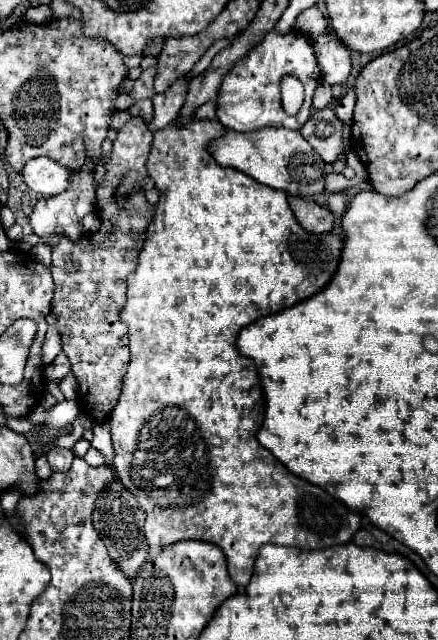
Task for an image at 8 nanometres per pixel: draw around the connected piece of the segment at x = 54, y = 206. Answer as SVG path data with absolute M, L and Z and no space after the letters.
M90 157L84 161L84 165L80 167L80 171L70 171L68 177L68 187L66 191L62 191L60 195L54 197L46 197L44 201L38 199L38 203L34 205L28 221L30 227L36 235L46 237L52 233L64 233L70 239L80 239L80 235L84 235L84 227L82 227L82 217L86 213L94 211L94 199L96 199L96 181L94 181L94 173L96 173L96 159Z

